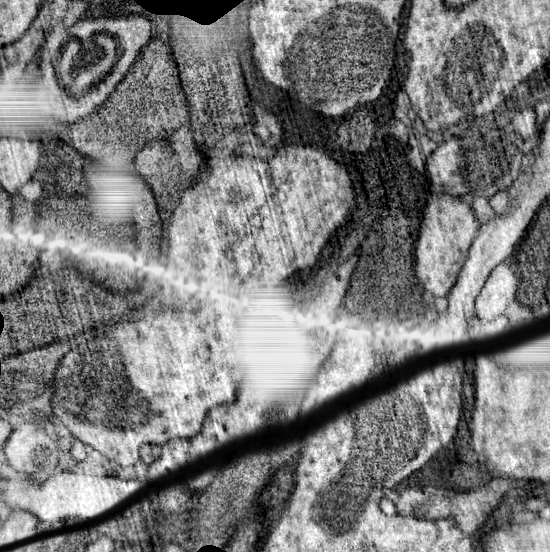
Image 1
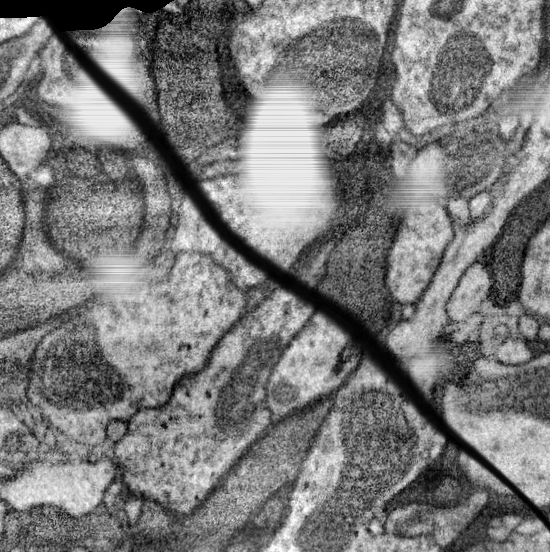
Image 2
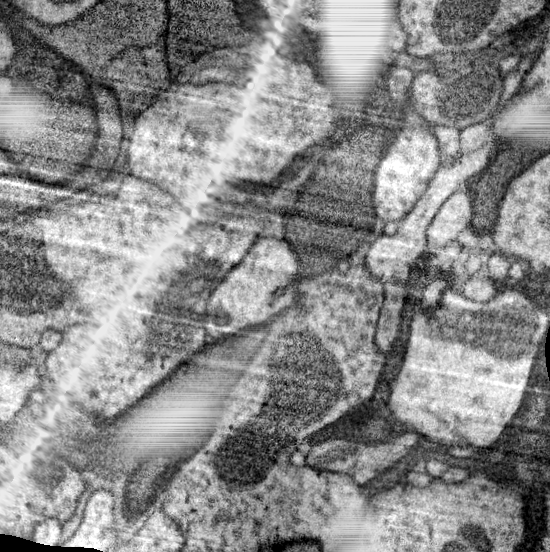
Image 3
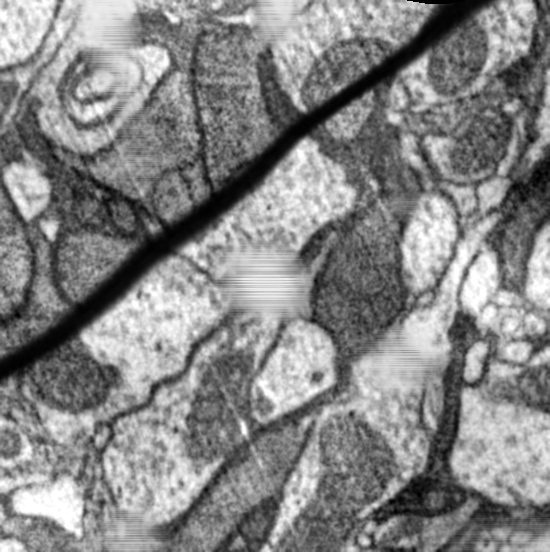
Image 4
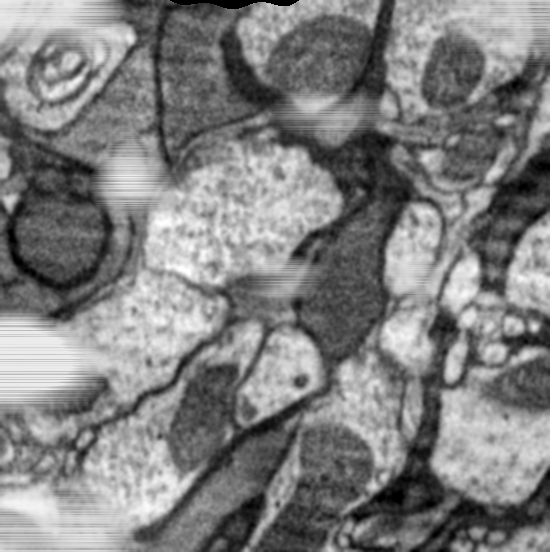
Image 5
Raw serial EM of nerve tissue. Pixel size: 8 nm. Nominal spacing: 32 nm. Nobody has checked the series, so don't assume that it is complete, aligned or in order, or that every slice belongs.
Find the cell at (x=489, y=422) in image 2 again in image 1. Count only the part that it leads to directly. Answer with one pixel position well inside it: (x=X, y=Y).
(x=542, y=394)

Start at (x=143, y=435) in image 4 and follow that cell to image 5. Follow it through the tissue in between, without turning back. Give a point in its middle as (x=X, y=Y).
(x=142, y=466)

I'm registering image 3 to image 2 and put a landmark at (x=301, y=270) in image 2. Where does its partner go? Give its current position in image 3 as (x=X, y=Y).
(x=289, y=172)

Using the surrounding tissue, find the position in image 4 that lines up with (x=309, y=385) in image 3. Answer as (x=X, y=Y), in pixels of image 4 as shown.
(x=362, y=466)

